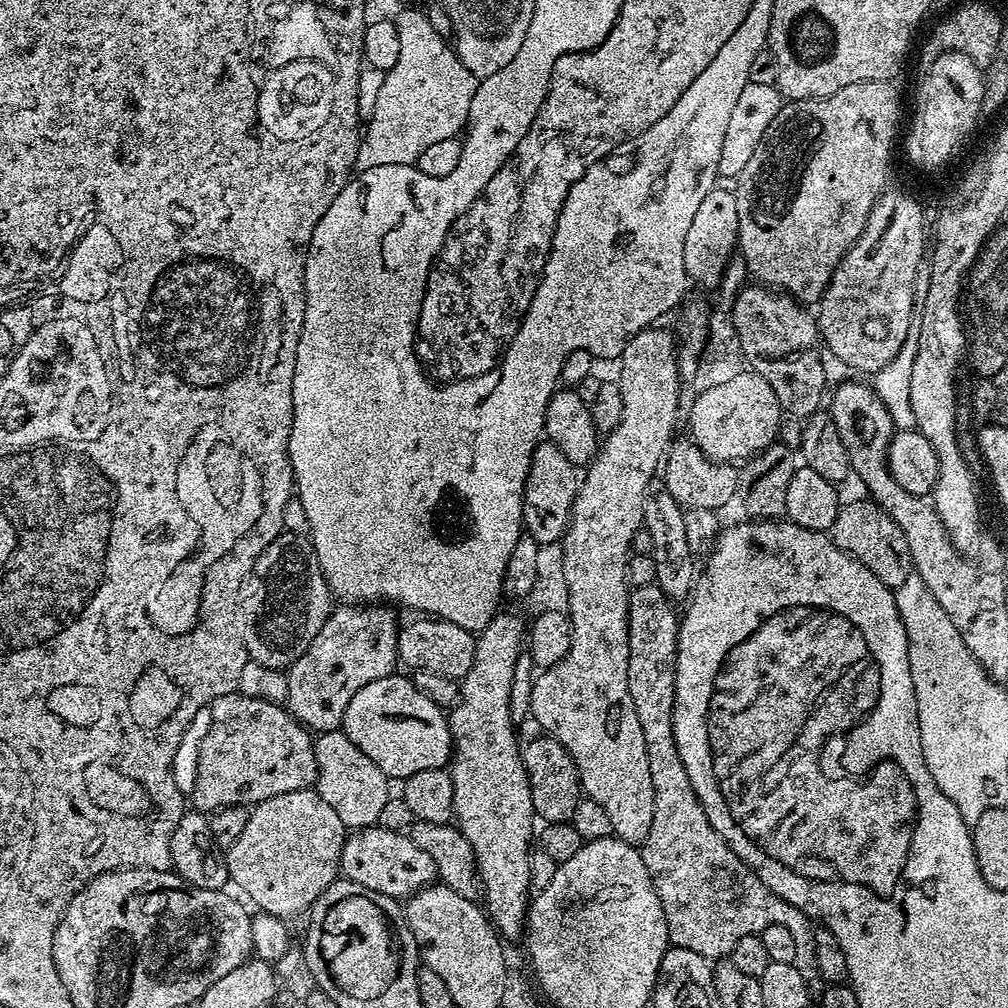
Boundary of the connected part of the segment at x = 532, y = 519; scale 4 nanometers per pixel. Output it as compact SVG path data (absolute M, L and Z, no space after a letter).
M547 442L537 444L536 449L532 451L530 470L524 483L524 528L527 535L533 536L542 546L559 545L563 541L564 531L568 528L568 520L572 517L572 504L576 500L577 487L577 465L572 464L570 458L566 458L566 454L562 454L562 450L558 450L558 446Z

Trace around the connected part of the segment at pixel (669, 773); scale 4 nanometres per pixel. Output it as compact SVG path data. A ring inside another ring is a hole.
M656 583L638 585L633 587L628 593L628 645L630 646L628 681L630 682L630 698L634 702L634 710L638 713L638 722L642 726L642 738L646 738L646 758L650 758L650 782L654 782L654 794L656 795L654 798L654 822L650 822L650 834L646 834L646 838L644 839L642 855L644 857L646 870L652 879L654 890L658 894L658 902L662 902L662 910L666 914L668 939L677 948L694 950L694 954L702 954L703 956L707 956L709 961L716 962L721 958L731 957L738 939L736 923L738 923L739 920L744 924L756 924L755 926L781 924L782 926L786 926L786 930L790 930L790 934L794 934L794 946L798 946L795 966L802 974L802 978L806 978L809 997L819 998L820 995L823 994L826 985L823 978L820 977L818 957L814 954L814 934L816 933L816 928L814 927L813 921L809 920L806 914L802 914L802 910L790 906L790 902L778 898L778 894L774 894L770 891L770 889L740 861L738 854L734 854L734 850L730 850L730 846L724 841L722 834L718 834L718 830L714 830L714 826L710 826L710 822L706 818L706 810L702 810L702 802L698 802L698 798L690 786L690 778L686 774L686 766L682 766L682 758L678 754L678 746L674 742L674 722L672 721L674 718L674 694L676 693L676 639L680 633L678 612L675 612L672 608L675 608L673 601L669 600Z

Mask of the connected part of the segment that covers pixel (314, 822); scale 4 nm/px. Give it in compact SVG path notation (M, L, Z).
M312 788L274 794L274 798L266 798L249 811L246 827L242 829L238 842L226 850L231 883L236 883L261 912L283 918L291 918L299 912L307 913L317 898L341 875L340 859L345 835L342 818L338 818L334 809Z

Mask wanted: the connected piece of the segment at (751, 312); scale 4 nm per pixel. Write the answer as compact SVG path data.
M752 282L736 296L732 304L732 329L734 336L742 336L738 346L746 346L752 352L780 354L794 350L798 346L810 346L812 354L822 354L822 337L820 326L815 315L807 312L805 305L794 296L781 292L771 286L761 286Z

